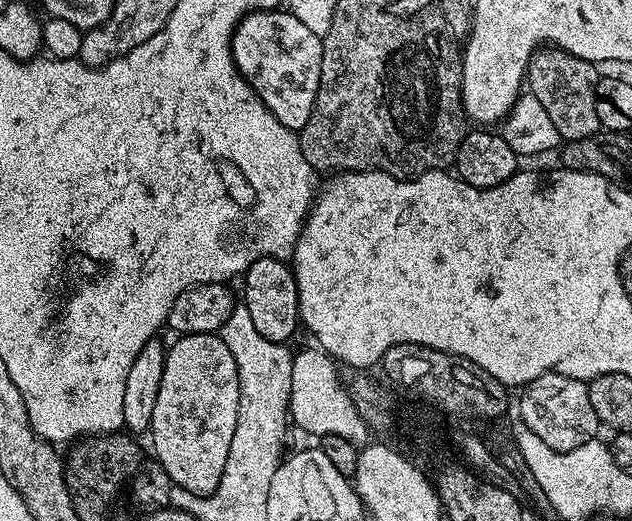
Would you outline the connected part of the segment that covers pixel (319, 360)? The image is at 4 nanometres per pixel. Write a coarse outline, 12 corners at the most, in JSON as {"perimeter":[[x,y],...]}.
{"perimeter":[[325,350],[291,360],[289,421],[362,448],[372,431]]}

